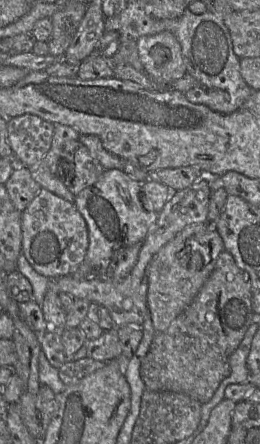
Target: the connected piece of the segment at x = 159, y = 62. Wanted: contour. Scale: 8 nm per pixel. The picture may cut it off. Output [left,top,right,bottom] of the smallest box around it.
[137,32,187,87]

